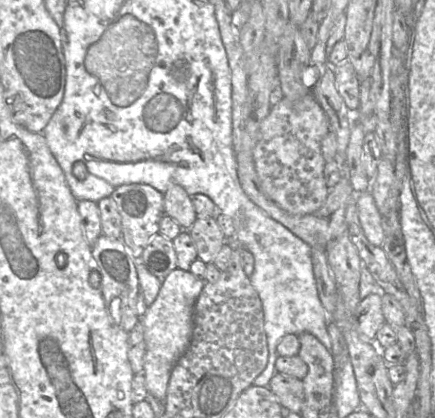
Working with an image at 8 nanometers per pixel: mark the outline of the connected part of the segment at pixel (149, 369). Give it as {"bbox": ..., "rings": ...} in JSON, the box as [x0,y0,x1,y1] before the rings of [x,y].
{"bbox":[137,268,206,402],"rings":[[[177,268],[162,281],[159,293],[151,306],[146,307],[140,291],[137,313],[141,316],[145,340],[143,375],[148,392],[161,402],[166,397],[173,367],[190,345],[194,306],[206,283],[191,272]]]}

